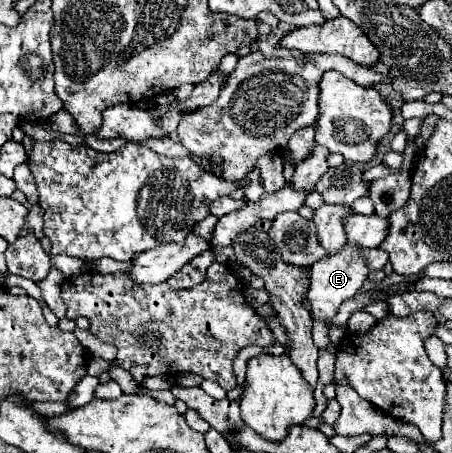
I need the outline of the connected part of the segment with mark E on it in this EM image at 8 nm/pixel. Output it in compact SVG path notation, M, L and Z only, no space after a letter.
M344 244L342 250L338 250L336 254L330 254L330 256L324 256L322 260L318 260L310 268L310 274L312 274L312 284L310 284L310 290L308 290L310 314L312 314L314 320L328 322L336 314L338 306L344 300L350 300L360 292L360 288L364 286L370 270L366 266L366 258L364 258L362 248L352 246L352 244Z

